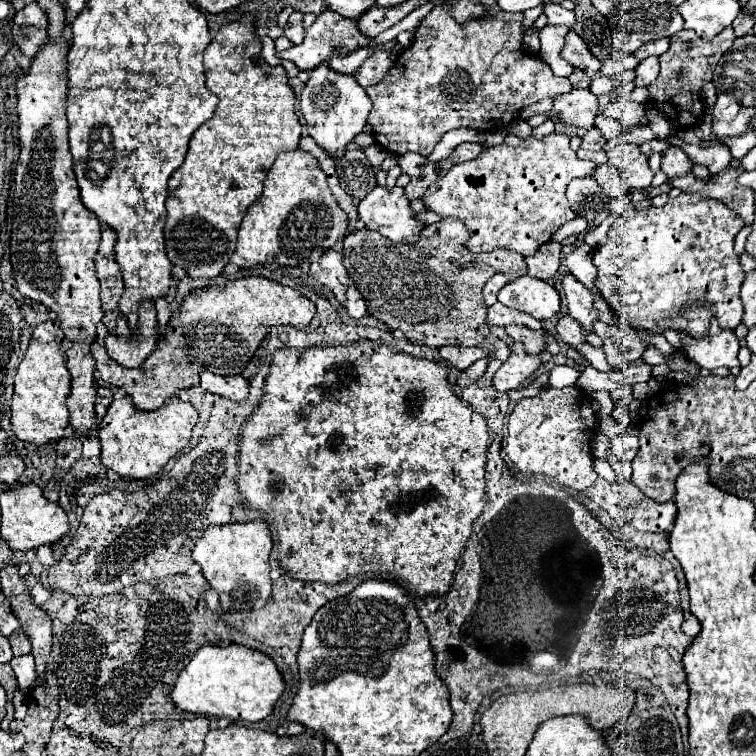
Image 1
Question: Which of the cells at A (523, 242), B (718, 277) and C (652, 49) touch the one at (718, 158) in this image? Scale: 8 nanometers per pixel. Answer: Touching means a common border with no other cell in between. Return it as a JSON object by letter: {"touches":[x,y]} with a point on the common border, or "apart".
{"A":"apart","B":"apart","C":"apart"}

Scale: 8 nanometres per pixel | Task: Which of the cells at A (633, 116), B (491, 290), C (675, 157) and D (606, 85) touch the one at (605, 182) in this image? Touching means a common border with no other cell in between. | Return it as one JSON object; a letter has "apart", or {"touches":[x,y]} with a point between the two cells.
{"A":"apart","B":"apart","C":"apart","D":"apart"}

